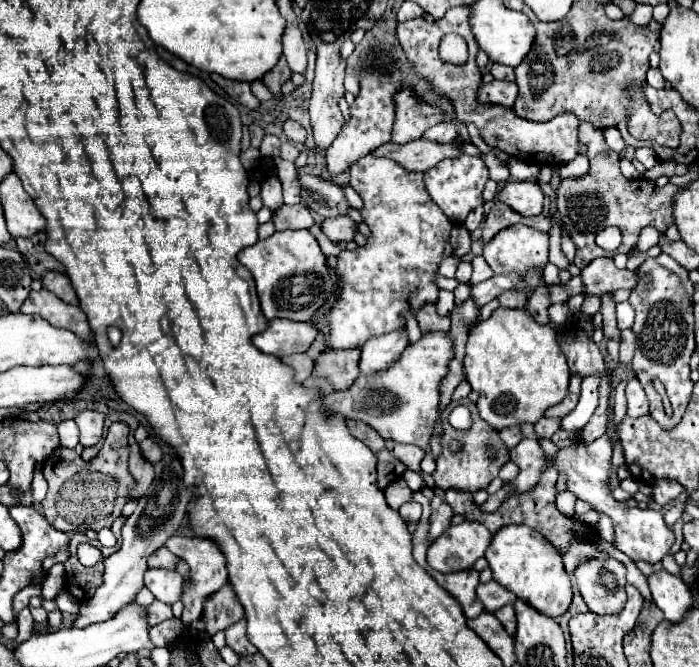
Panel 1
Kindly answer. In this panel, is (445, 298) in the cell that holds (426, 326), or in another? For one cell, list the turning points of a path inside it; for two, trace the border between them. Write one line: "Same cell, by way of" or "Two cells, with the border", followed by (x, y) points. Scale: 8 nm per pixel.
Two cells, with the border (436, 304), (436, 311), (439, 312), (440, 315), (447, 315), (451, 313)

